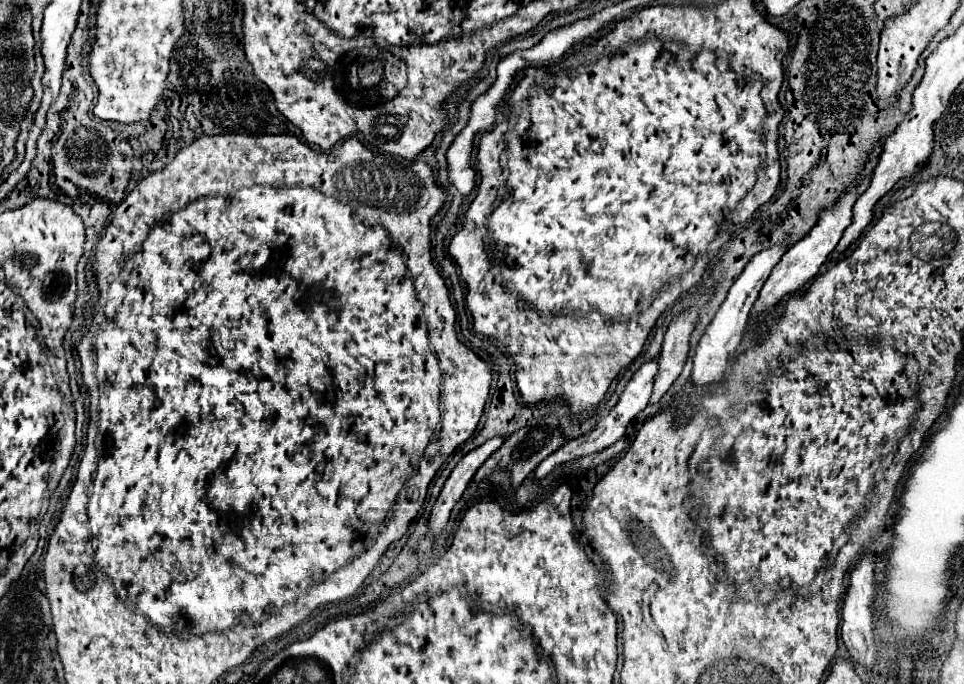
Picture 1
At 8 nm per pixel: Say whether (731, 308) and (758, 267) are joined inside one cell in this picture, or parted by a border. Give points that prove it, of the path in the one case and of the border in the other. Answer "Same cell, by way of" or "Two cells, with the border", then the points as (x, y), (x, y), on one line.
Same cell, by way of (730, 307)

